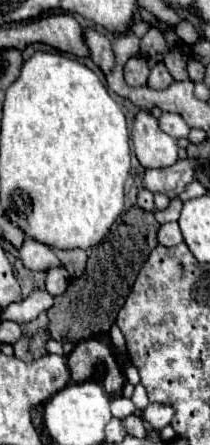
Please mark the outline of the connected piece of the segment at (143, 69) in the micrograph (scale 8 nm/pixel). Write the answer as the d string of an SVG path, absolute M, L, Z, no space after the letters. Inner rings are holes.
M131 56L125 64L125 82L129 86L145 86L149 78L149 62L141 56Z

